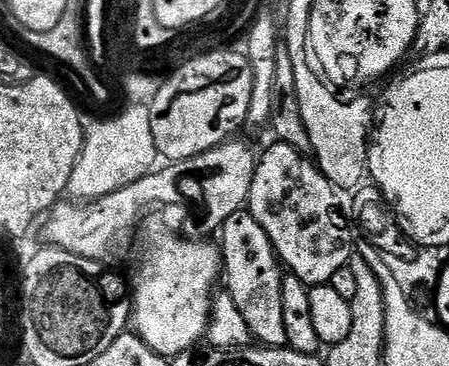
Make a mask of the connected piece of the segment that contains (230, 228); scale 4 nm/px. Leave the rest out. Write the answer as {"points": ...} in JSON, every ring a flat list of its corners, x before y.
{"points":[[244,208,225,220,221,237,225,292,230,295,233,304,237,304,237,312,241,312,245,324,249,324,252,339,267,348,286,347,285,320,281,309,285,270,275,253,273,240,269,240,269,232,265,232,251,211]]}

